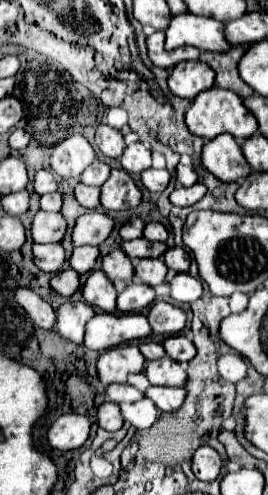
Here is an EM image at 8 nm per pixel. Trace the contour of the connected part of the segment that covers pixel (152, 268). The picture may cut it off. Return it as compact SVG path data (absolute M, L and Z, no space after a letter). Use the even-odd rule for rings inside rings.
M136 259L134 261L134 273L150 287L156 287L164 283L168 267L162 263L162 259Z

